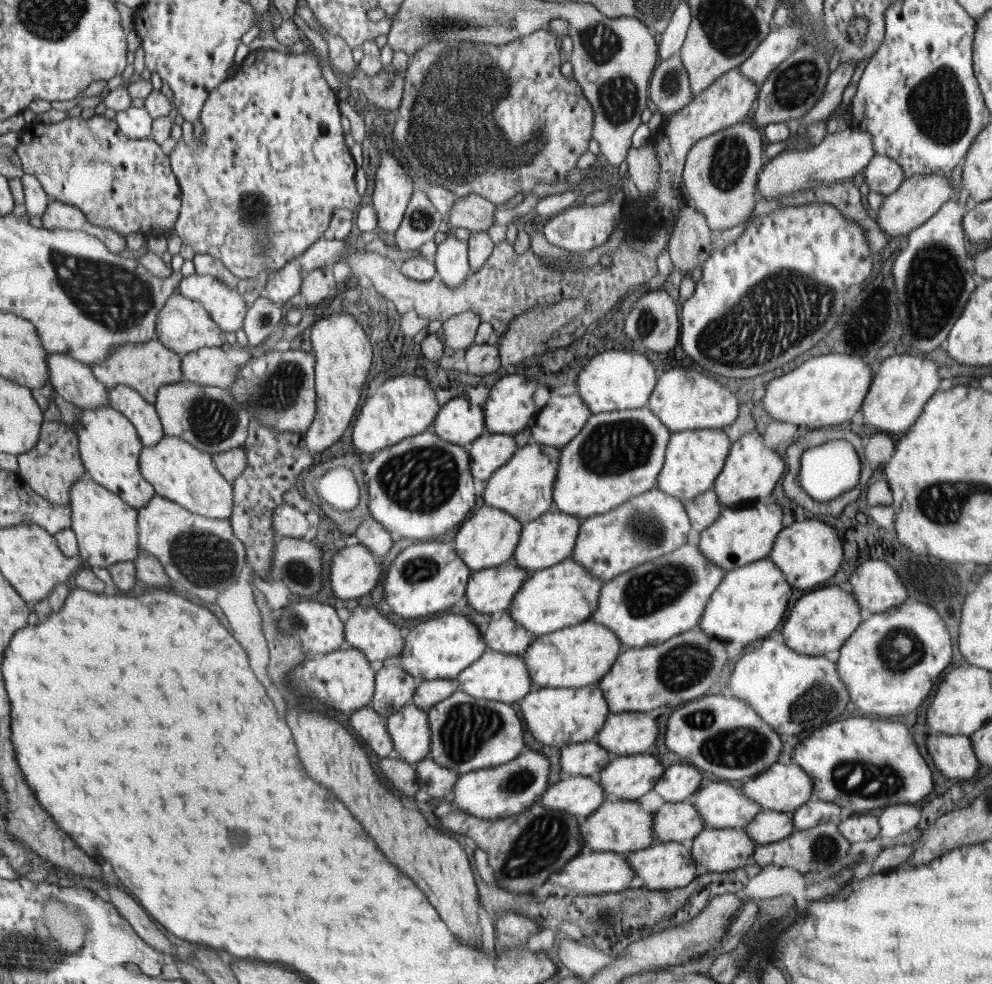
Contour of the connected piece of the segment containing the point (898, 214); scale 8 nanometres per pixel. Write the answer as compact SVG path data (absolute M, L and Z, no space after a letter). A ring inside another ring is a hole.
M915 175L904 179L898 190L889 194L877 210L877 225L892 238L910 234L932 218L952 196L955 190L954 186L950 185L949 179L950 177L940 177L940 175Z

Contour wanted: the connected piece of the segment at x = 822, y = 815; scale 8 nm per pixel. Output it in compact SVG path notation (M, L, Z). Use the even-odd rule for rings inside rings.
M811 798L798 811L792 813L793 828L795 831L814 828L830 818L840 816L841 808L832 802Z

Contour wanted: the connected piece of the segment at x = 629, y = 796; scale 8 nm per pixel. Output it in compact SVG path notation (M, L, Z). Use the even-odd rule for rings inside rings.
M641 753L612 760L596 777L608 800L616 796L622 800L638 801L654 788L662 772L664 768L654 756Z

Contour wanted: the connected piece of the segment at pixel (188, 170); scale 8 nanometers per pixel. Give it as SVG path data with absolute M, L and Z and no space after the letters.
M308 45L308 54L284 55L282 52L266 52L259 50L252 52L240 66L230 80L226 80L208 96L200 121L204 127L202 136L193 134L193 122L182 123L182 136L177 146L170 153L170 160L174 160L174 172L178 172L178 180L182 180L181 212L176 222L175 233L180 236L183 244L193 248L198 254L208 254L223 262L225 267L240 280L248 278L271 277L273 273L281 270L286 263L294 261L317 240L320 240L328 230L328 224L336 208L347 208L358 212L362 204L366 204L366 196L362 195L362 188L358 188L358 161L354 160L353 148L350 140L346 140L346 120L342 120L342 104L339 91L334 90L334 84L326 80L326 72L321 71L320 62L312 46Z

